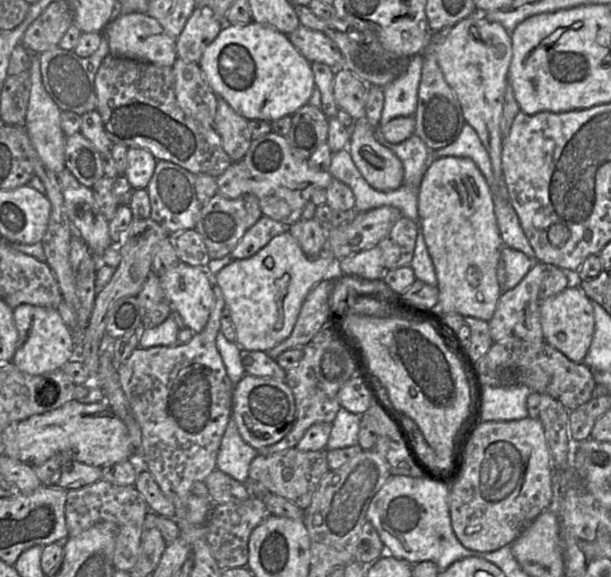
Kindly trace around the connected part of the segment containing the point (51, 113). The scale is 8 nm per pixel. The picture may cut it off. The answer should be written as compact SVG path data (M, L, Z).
M36 54L30 67L31 74L31 92L28 102L28 109L24 128L30 138L31 144L39 155L43 163L54 173L59 174L66 168L65 165L65 139L61 128L61 110L45 90L42 82L40 54Z

